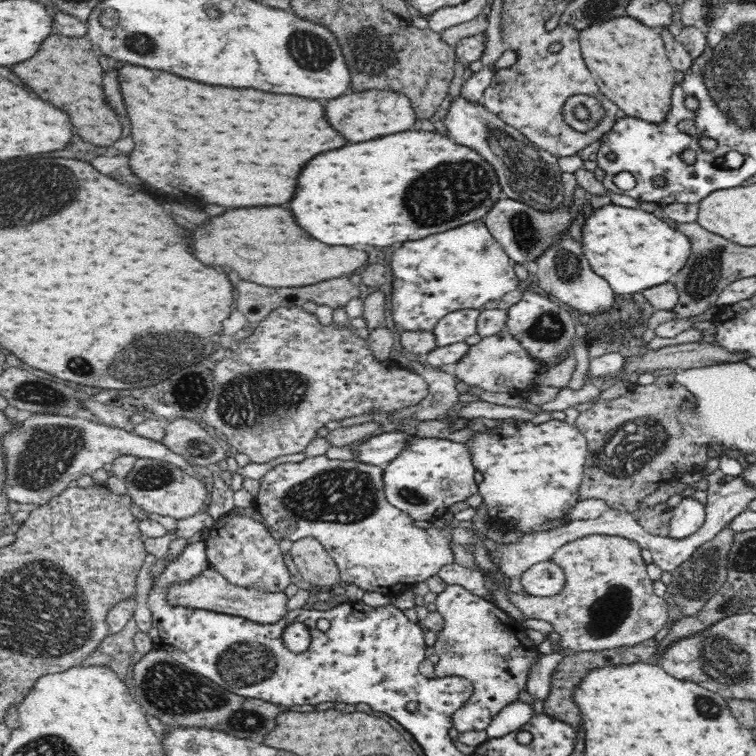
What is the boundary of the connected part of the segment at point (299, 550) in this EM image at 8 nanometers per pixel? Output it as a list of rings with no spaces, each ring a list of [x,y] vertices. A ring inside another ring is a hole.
[[[299,538],[296,542],[292,542],[289,553],[306,582],[320,588],[330,587],[341,582],[336,561],[316,538]]]

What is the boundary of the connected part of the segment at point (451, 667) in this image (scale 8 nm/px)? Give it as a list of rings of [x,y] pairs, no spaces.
[[[447,584],[445,590],[437,594],[434,602],[438,614],[444,618],[444,626],[438,631],[433,645],[434,652],[438,655],[438,662],[434,665],[434,676],[466,678],[470,680],[474,689],[472,696],[462,704],[462,708],[455,710],[452,717],[453,728],[458,733],[485,730],[504,706],[518,700],[521,690],[527,690],[526,681],[530,666],[533,665],[534,657],[540,653],[537,644],[530,640],[525,628],[516,619],[489,600],[472,594],[463,586]]]

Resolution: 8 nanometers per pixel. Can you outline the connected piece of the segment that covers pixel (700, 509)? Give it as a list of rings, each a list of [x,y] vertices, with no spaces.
[[[685,497],[679,502],[669,522],[668,536],[681,539],[696,532],[705,521],[705,507],[693,497]]]

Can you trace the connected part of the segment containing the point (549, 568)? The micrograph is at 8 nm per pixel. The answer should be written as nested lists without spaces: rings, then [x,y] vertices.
[[[553,560],[534,564],[520,576],[520,584],[530,596],[554,596],[564,583],[564,571]]]

